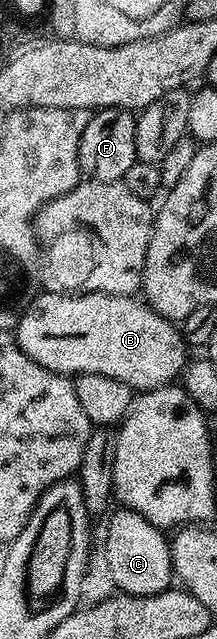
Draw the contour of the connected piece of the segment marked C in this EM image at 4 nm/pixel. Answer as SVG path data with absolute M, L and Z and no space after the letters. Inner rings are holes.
M113 509L108 520L108 531L104 534L104 562L115 589L134 596L154 596L169 589L174 582L169 535L133 510Z

